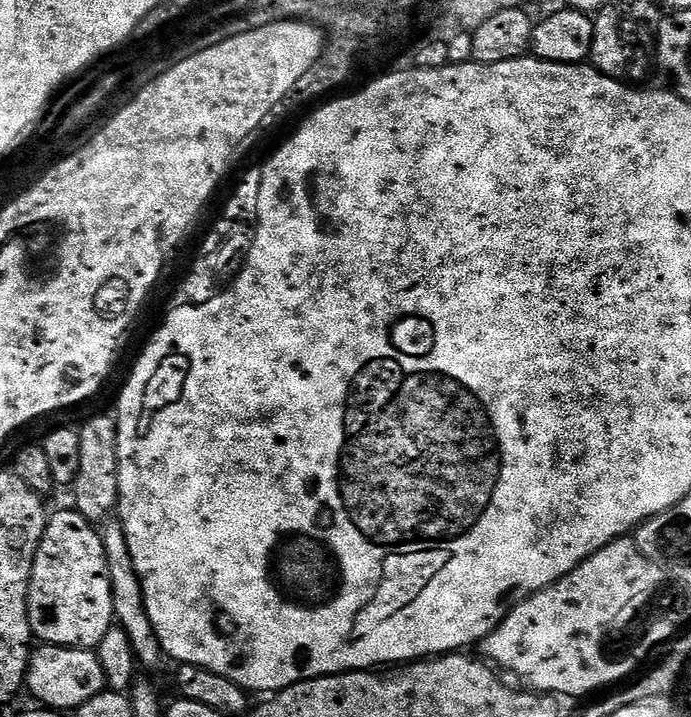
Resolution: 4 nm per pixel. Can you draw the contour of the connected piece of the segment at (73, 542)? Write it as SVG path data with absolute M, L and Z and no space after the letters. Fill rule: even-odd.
M56 512L47 517L44 525L44 533L40 538L40 544L36 547L36 556L32 560L32 576L28 580L28 625L32 627L33 637L45 645L60 645L68 648L95 649L102 642L103 636L114 627L112 615L112 587L110 586L110 574L108 573L108 559L104 554L104 541L101 533L97 531L89 520L80 512Z

